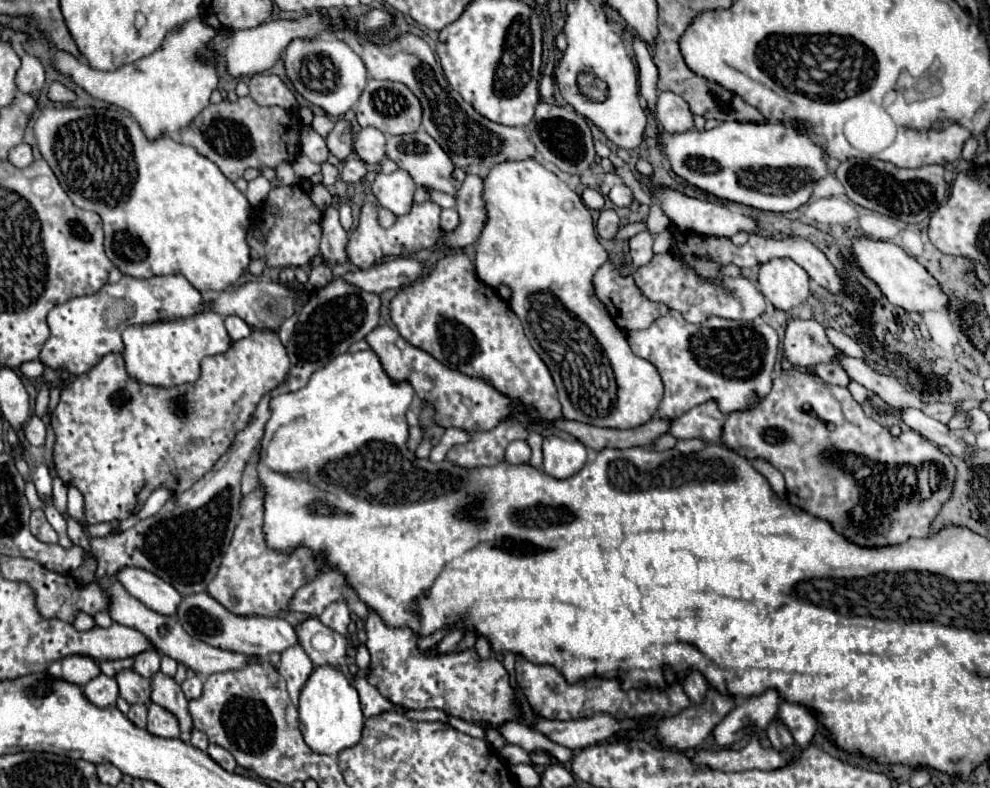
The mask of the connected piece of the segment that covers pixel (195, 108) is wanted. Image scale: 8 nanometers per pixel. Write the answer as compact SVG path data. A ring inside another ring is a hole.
M194 17L168 33L156 53L116 71L92 69L64 51L54 53L54 65L62 75L70 77L72 83L82 87L92 97L124 107L140 123L146 137L156 139L162 133L174 135L176 131L188 127L190 121L210 103L210 95L218 87L218 71L216 53L208 49L208 43L216 37L216 33L218 29L206 25L202 17Z

